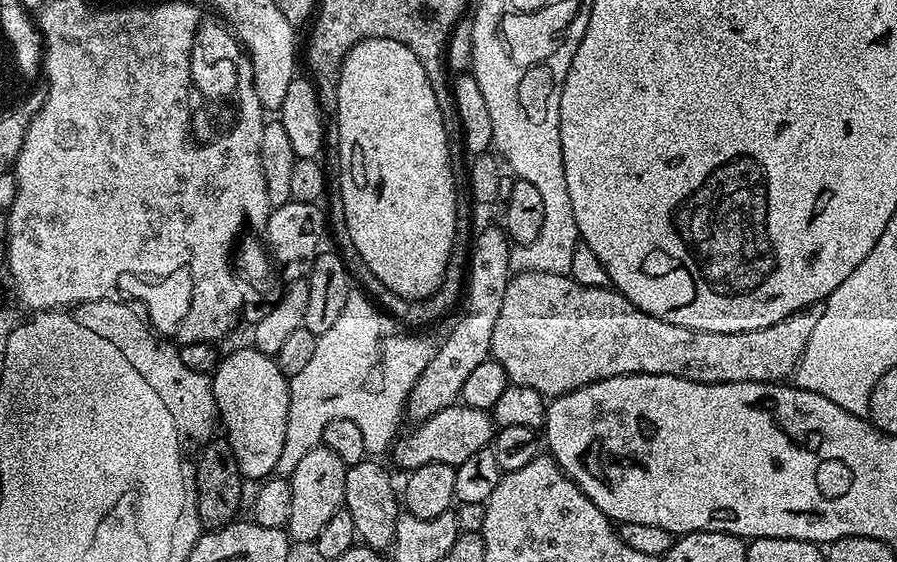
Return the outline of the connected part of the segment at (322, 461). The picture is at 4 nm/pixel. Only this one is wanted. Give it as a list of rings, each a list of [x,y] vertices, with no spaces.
[[[323,446],[312,448],[301,458],[298,466],[294,466],[292,475],[292,497],[290,498],[290,518],[286,531],[293,541],[311,545],[322,534],[322,526],[344,508],[344,495],[346,494],[346,474],[349,465],[334,454],[334,450]]]

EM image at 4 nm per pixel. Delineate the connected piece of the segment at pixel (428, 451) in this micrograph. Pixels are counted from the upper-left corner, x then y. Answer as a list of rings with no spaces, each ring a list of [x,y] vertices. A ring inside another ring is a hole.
[[[457,402],[438,410],[430,418],[419,421],[408,433],[401,435],[391,445],[390,457],[403,470],[411,470],[427,464],[458,465],[466,462],[470,454],[478,454],[478,450],[489,447],[493,443],[494,421],[485,409],[471,408]]]

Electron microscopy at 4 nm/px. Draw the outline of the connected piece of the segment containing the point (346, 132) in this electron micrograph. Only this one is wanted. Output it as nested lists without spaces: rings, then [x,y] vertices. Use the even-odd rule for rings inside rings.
[[[372,36],[368,40],[360,40],[346,54],[346,58],[340,64],[340,77],[335,82],[334,101],[337,104],[337,114],[334,126],[338,130],[337,147],[340,150],[340,189],[342,190],[342,206],[344,207],[344,221],[346,230],[350,234],[350,242],[354,242],[354,250],[362,254],[362,262],[370,266],[370,274],[382,282],[395,296],[404,300],[424,300],[430,294],[438,290],[438,286],[444,277],[444,271],[448,265],[448,259],[452,257],[452,243],[456,237],[456,186],[452,177],[452,163],[448,153],[448,139],[446,138],[446,126],[442,118],[442,110],[438,110],[438,98],[434,98],[434,86],[430,86],[430,78],[426,70],[422,70],[422,62],[402,42],[394,42],[385,36]]]

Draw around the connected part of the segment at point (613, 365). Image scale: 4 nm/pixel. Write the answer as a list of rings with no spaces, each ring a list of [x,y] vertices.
[[[517,271],[509,279],[506,286],[506,298],[502,298],[502,310],[498,310],[498,322],[494,322],[494,336],[492,338],[491,359],[496,360],[506,370],[509,381],[522,386],[530,386],[530,390],[538,390],[545,398],[555,398],[578,390],[583,384],[592,384],[595,380],[605,380],[615,376],[629,376],[630,374],[662,374],[663,376],[677,376],[686,378],[690,382],[702,382],[703,384],[725,384],[726,382],[784,382],[795,373],[800,364],[802,354],[806,350],[806,342],[810,342],[810,334],[814,334],[814,326],[818,318],[824,313],[823,303],[811,304],[809,308],[803,308],[801,312],[790,314],[782,318],[782,322],[774,322],[774,326],[766,326],[762,330],[750,330],[749,332],[707,332],[706,330],[690,330],[682,326],[674,326],[670,322],[662,322],[662,318],[654,318],[646,314],[641,308],[635,308],[621,292],[606,288],[587,288],[573,280],[567,274],[554,274],[553,272],[521,272]]]

